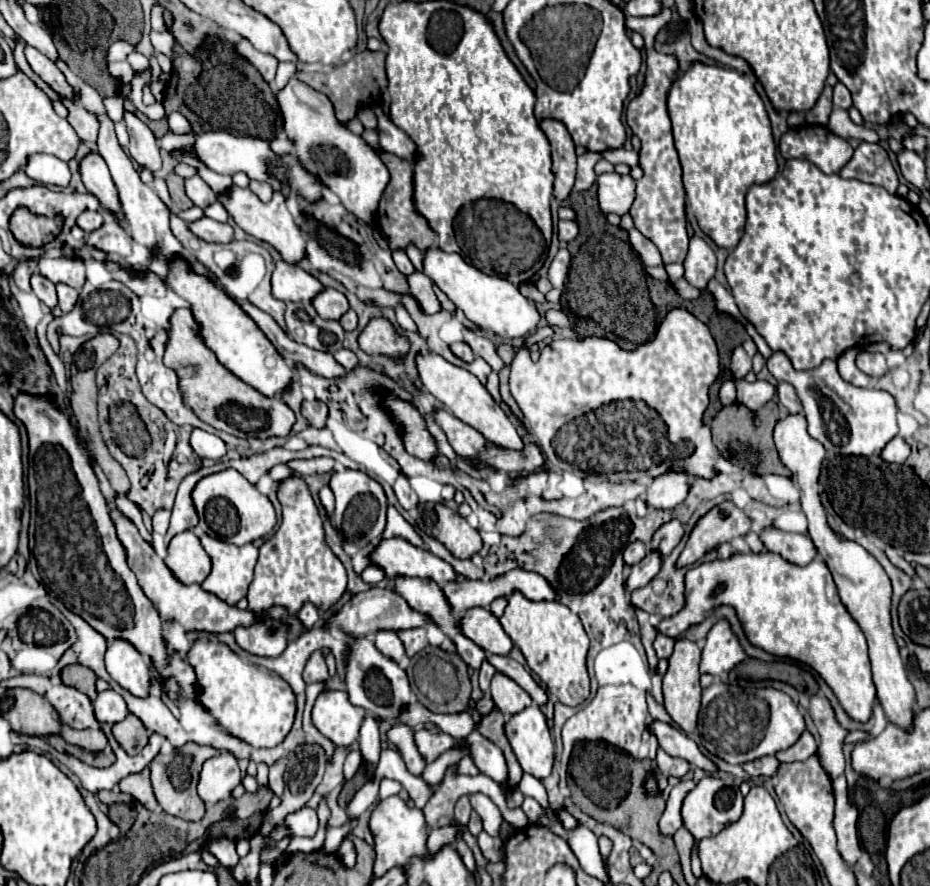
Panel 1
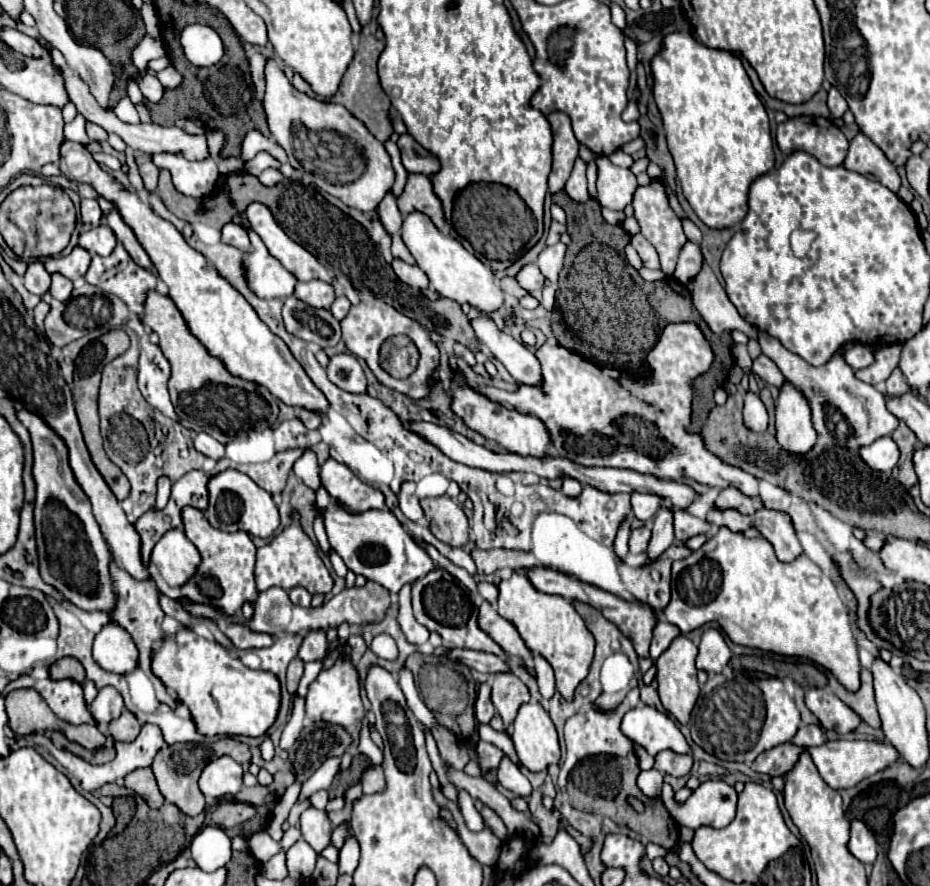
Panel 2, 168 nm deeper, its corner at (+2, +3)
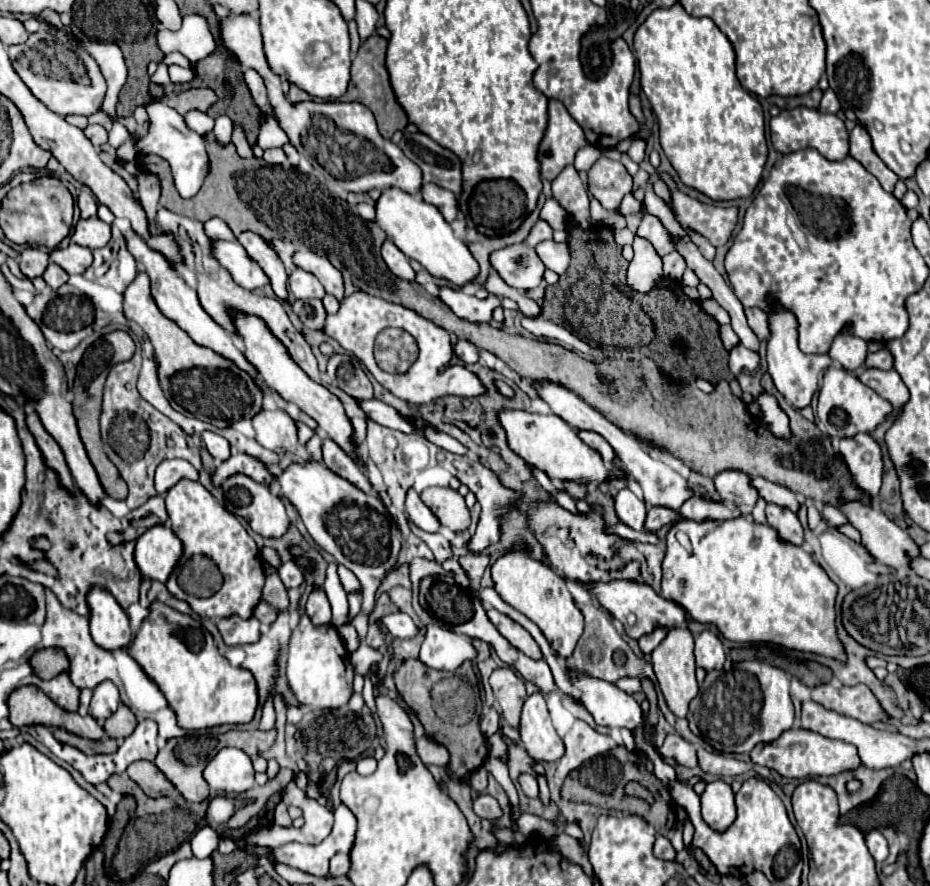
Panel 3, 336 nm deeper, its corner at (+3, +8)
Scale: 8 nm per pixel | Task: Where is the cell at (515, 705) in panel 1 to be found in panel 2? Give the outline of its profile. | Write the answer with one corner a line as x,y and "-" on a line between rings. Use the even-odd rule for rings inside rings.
510,672
494,674
492,702
494,702
494,706
506,726
510,726
514,722
518,708
522,704
526,704
528,700
530,700
530,694
528,694
528,688
524,686
522,680
518,680

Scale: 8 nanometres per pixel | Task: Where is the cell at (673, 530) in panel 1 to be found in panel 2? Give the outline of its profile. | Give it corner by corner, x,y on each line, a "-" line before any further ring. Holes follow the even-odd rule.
676,508
674,510
674,534
676,534
676,540
688,540
696,534
706,534
710,530
710,522
706,520
700,520
692,514
686,514
686,510
680,510

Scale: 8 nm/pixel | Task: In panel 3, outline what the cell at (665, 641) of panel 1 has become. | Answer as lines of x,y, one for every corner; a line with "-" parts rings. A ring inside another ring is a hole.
663,627
655,629
655,631
649,633
649,635
643,635
643,637
639,639
641,651
643,651
643,653
651,653
651,651
665,639
665,635
667,635
667,629
663,629

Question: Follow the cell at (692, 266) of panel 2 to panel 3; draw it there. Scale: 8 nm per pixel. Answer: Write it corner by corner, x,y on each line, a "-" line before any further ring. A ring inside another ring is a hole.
679,251
669,253
667,257
663,257
663,271
665,271
665,275
671,277
671,279
677,279
677,281
679,281
681,275
683,275
683,271
685,271
685,267
687,267
685,257
683,257

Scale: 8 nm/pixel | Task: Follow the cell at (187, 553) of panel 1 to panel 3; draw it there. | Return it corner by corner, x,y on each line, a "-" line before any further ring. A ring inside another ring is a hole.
169,523
147,529
137,541
135,561
147,579
165,583
183,555
183,543

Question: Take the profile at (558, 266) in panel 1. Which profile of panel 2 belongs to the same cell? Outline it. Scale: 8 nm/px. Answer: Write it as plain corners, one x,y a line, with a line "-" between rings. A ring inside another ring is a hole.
558,242
554,246
546,246
536,258
536,264
538,264
540,272
552,284
558,282
558,274
560,274
562,266
564,266
564,254
566,254
566,244

